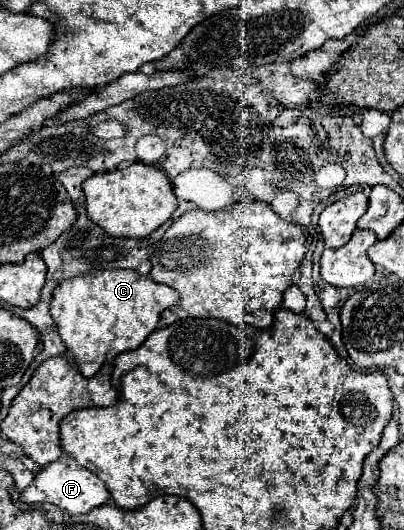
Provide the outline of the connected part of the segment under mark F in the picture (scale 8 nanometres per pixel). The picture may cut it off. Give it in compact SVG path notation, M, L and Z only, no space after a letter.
M62 456L56 462L44 466L36 474L34 482L20 496L20 500L26 502L26 504L48 502L48 504L56 504L60 510L66 510L68 514L86 514L92 508L106 504L108 498L110 498L110 492L108 492L106 484L94 472L78 466L76 460L70 458L70 456Z

